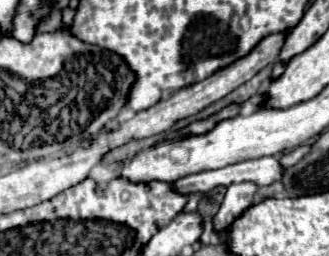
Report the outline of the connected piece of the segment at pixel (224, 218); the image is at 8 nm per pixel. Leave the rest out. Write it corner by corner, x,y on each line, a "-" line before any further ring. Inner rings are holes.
239,182
239,184
231,184
227,188
225,200
217,212
217,216
213,218
213,230
215,234
223,236
225,230
229,228
229,224
245,210
251,206
253,202
253,194
257,192
257,184
255,182

